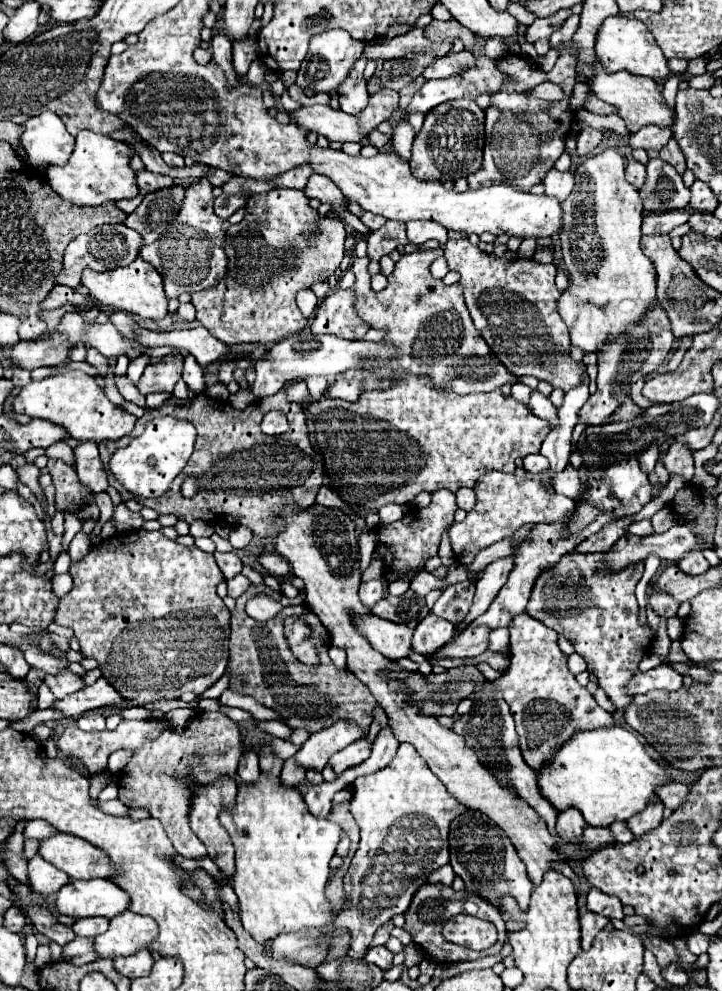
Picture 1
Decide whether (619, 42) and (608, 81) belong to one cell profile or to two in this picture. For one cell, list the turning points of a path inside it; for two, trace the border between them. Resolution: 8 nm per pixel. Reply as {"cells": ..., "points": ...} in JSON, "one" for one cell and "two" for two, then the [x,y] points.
{"cells":"two","points":[[597,59],[604,63],[608,72],[628,71],[638,76],[650,77],[657,82]]}

